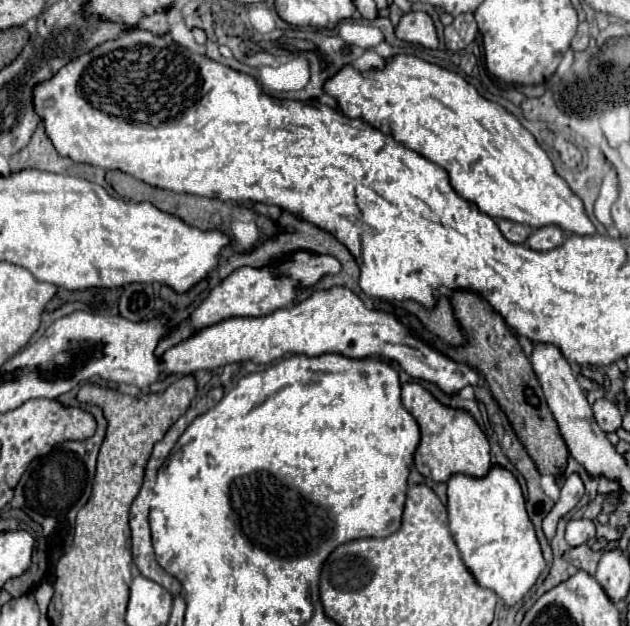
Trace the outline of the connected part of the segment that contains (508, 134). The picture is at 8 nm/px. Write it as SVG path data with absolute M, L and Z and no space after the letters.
M397 54L397 56L393 56L393 58L389 58L389 60L385 62L385 68L379 68L379 70L375 68L375 70L359 72L359 70L353 68L351 64L343 66L333 78L329 78L329 80L325 82L325 94L329 94L331 98L337 100L337 106L339 106L339 110L341 110L345 116L365 120L365 122L371 124L373 128L381 130L383 134L391 134L391 136L393 136L397 142L401 142L403 146L415 150L417 154L421 154L421 156L425 156L427 160L435 162L437 166L445 168L447 174L449 174L449 178L451 178L451 186L455 188L455 192L457 192L461 198L465 198L467 202L473 202L483 214L487 214L487 216L491 216L491 218L497 218L497 216L499 216L499 218L507 218L507 220L513 220L513 222L519 222L519 224L527 224L527 226L531 226L531 228L541 228L541 226L555 224L555 226L561 226L563 230L573 232L573 234L595 234L595 226L593 226L591 220L587 218L587 214L585 214L585 210L583 210L583 202L571 192L571 188L567 186L567 182L565 182L561 176L557 176L557 172L553 170L553 164L551 164L549 156L547 156L545 150L535 142L533 134L531 134L529 130L525 130L525 128L519 124L519 120L517 120L511 112L507 112L503 106L485 100L471 84L467 84L467 82L463 80L461 74L449 72L449 70L445 70L445 68L441 68L441 66L429 64L429 62L425 62L425 60L421 60L421 58L415 58L415 56L409 56L409 54Z

